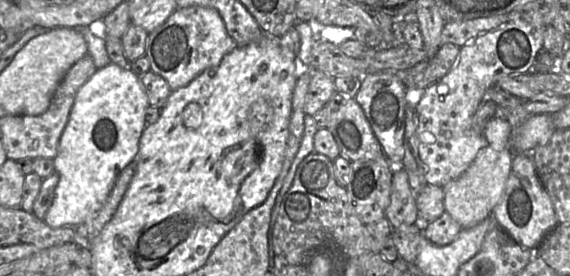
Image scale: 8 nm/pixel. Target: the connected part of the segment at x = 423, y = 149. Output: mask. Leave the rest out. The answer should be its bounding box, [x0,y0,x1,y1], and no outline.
[416,20,544,187]

